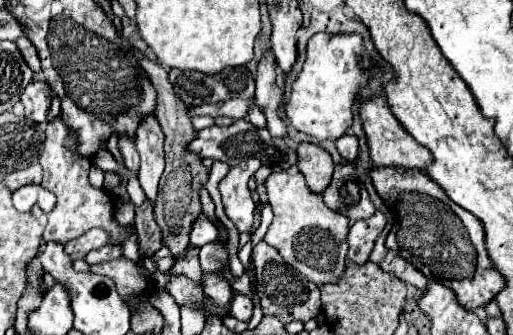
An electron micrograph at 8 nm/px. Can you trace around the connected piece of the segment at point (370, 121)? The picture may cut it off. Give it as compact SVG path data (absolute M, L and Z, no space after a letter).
M376 95L374 99L368 99L364 103L360 103L358 107L360 111L360 117L362 117L362 127L364 127L364 133L366 133L366 141L368 141L368 147L370 147L370 159L376 167L384 165L384 167L404 167L404 169L422 169L426 165L430 165L430 151L426 147L422 147L420 143L416 143L406 131L404 127L398 123L398 119L392 117L390 109L388 109L388 103L384 97Z

